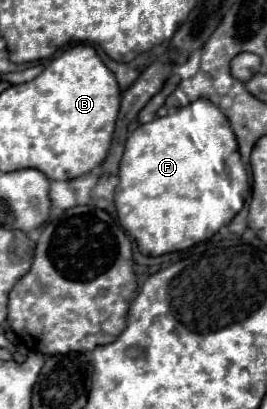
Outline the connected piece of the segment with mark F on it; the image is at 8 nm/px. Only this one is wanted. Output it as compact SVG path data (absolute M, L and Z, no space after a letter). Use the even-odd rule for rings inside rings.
M198 99L170 115L136 127L126 139L118 179L120 183L114 191L118 223L138 243L140 253L152 257L188 249L210 239L220 227L232 221L232 217L242 209L250 191L234 131L226 115L206 99Z

